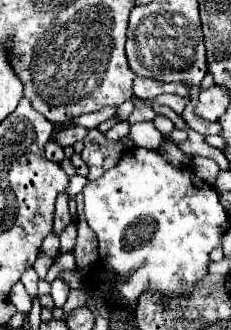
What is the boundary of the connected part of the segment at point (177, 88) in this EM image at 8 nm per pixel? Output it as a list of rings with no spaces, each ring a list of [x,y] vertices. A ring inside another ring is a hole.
[[[135,79],[133,81],[133,93],[135,97],[147,99],[147,97],[157,97],[163,93],[177,93],[179,97],[189,97],[189,91],[181,83],[161,83],[153,79]]]

